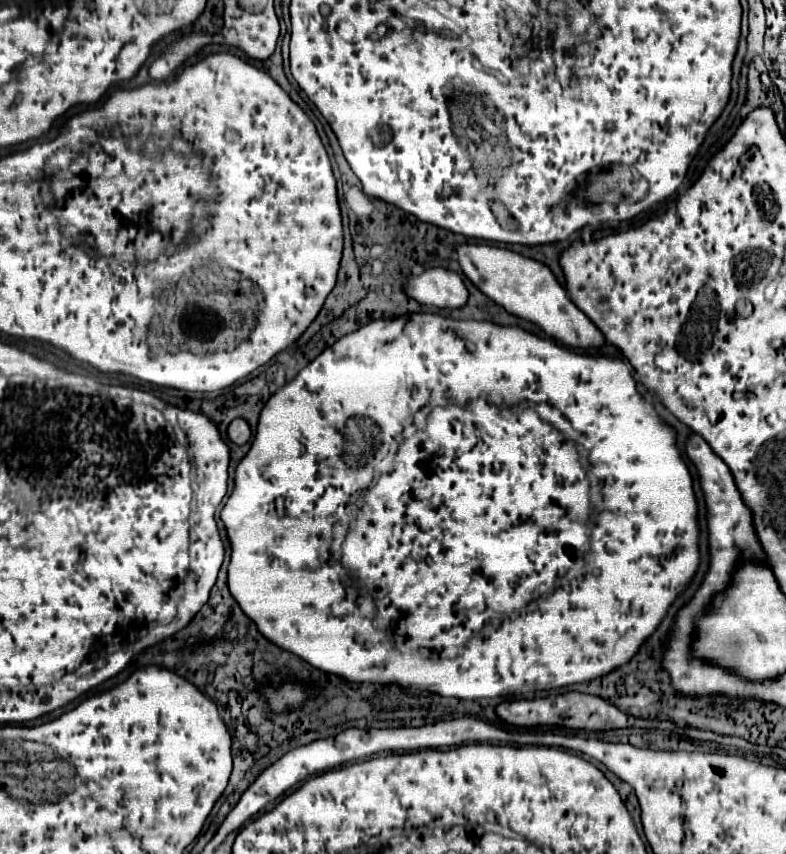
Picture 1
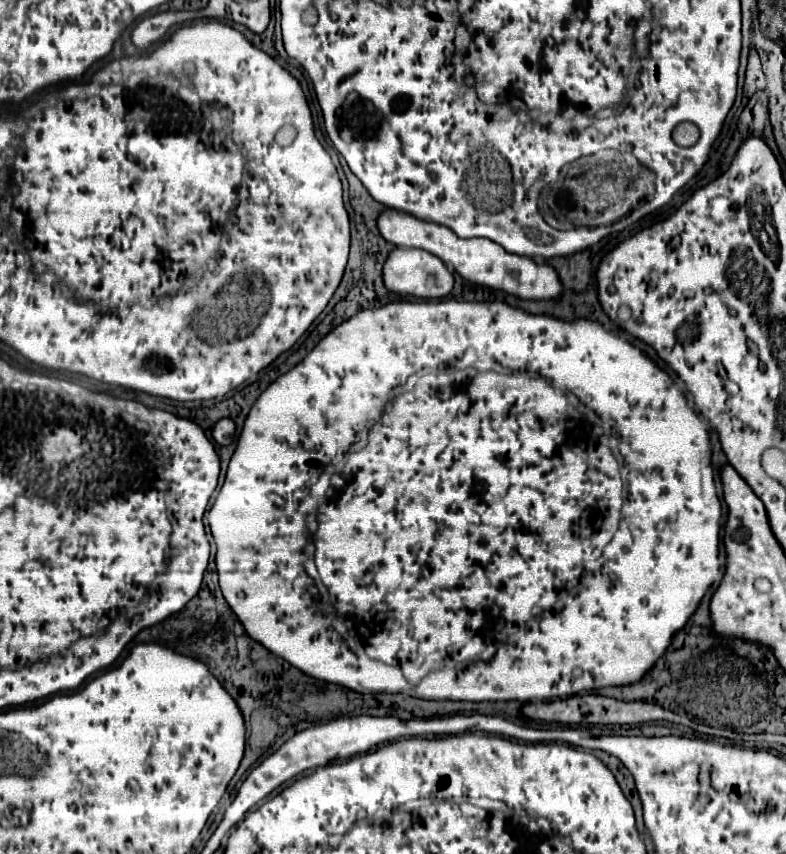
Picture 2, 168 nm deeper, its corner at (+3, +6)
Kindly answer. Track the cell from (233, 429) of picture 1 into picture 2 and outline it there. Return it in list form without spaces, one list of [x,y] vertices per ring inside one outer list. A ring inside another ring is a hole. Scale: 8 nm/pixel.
[[[223,418],[219,420],[215,426],[213,426],[213,440],[221,446],[227,446],[231,440],[233,440],[233,434],[235,434],[235,422],[231,418]]]

